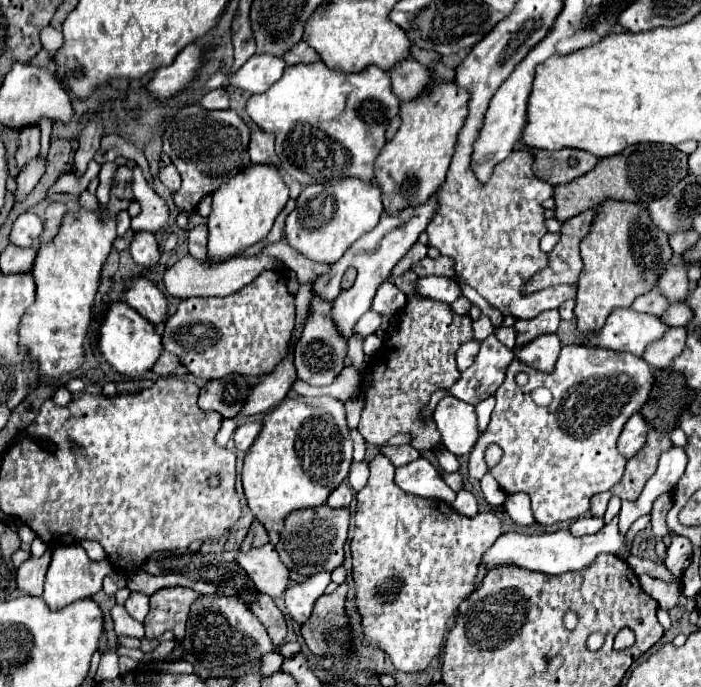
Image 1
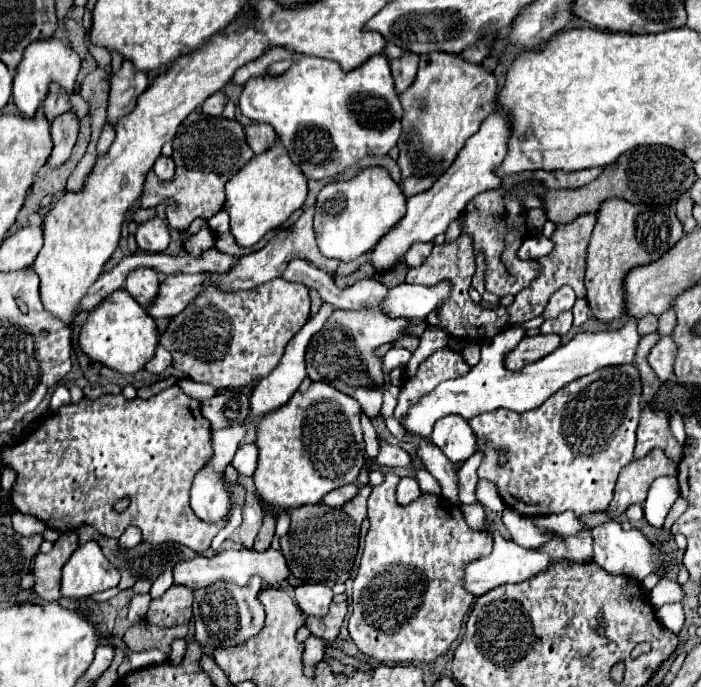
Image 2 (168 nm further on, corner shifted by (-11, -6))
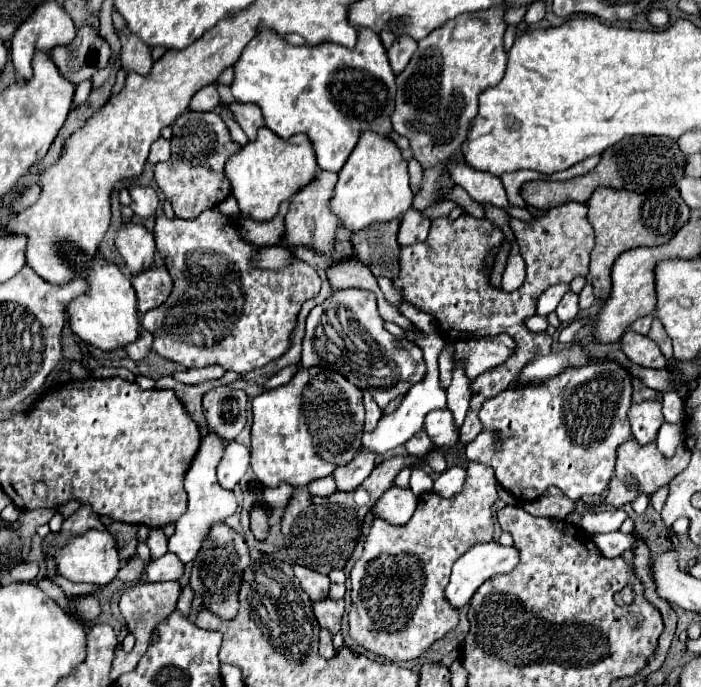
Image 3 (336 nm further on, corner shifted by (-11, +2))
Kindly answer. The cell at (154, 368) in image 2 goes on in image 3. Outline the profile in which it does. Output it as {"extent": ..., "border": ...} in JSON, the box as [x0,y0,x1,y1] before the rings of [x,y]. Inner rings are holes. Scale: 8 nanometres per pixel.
{"extent":[124,329,152,361],"border":[[[140,329],[140,337],[138,337],[138,341],[128,343],[124,349],[126,349],[126,353],[128,353],[130,359],[134,359],[134,361],[142,361],[142,359],[152,351],[152,335],[150,335],[148,331]]]}

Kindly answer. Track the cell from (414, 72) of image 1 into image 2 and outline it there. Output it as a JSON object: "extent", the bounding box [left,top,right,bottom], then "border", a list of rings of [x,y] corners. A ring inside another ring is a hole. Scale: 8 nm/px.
{"extent":[390,53,418,93],"border":[[[414,53],[400,57],[400,59],[390,59],[390,67],[392,67],[392,77],[396,83],[396,93],[404,93],[412,81],[416,79],[418,73],[418,57]]]}

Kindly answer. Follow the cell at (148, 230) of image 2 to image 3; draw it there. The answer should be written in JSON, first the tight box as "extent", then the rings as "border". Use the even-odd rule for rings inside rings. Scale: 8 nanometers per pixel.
{"extent":[128,185,158,219],"border":[[[128,185],[128,193],[132,197],[132,209],[140,219],[146,217],[154,217],[156,215],[156,207],[158,207],[158,197],[156,191],[152,187],[144,187],[144,185]]]}

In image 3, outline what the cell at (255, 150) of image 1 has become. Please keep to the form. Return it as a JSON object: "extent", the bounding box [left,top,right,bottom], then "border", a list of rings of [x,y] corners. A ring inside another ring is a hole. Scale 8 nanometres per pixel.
{"extent":[226,103,264,141],"border":[[[230,103],[230,105],[226,105],[226,109],[238,121],[238,125],[246,133],[248,141],[252,141],[256,137],[256,131],[264,125],[264,117],[260,115],[260,107],[254,107],[252,103]]]}

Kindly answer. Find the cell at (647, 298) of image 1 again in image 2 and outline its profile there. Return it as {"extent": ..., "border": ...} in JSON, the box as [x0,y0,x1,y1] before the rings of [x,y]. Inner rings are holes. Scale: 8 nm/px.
{"extent":[638,313,658,335],"border":[[[648,313],[648,315],[644,315],[644,317],[638,321],[638,327],[640,327],[640,333],[642,333],[642,335],[654,333],[654,331],[658,329],[658,317],[652,315],[652,313]]]}

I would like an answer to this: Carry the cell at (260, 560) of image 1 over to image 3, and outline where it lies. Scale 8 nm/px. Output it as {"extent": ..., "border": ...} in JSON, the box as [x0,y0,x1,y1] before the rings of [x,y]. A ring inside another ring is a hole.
{"extent":[144,553,184,581],"border":[[[166,553],[160,559],[150,561],[144,569],[148,581],[176,581],[182,577],[182,573],[184,573],[184,565],[172,553]]]}

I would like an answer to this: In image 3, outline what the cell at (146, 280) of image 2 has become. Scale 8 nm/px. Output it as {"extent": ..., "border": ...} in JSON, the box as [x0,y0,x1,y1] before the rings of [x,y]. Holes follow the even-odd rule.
{"extent":[116,223,154,273],"border":[[[124,223],[116,233],[116,249],[126,261],[130,273],[140,273],[148,269],[154,261],[154,237],[140,223]]]}

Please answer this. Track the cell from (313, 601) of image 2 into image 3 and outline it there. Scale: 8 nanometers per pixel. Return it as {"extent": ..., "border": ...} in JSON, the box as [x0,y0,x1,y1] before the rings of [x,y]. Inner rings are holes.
{"extent":[294,565,330,601],"border":[[[294,565],[294,571],[296,571],[300,585],[310,595],[312,601],[320,601],[320,599],[328,597],[328,587],[330,587],[328,575],[322,575],[322,573],[308,569],[308,567],[302,567],[302,565]]]}

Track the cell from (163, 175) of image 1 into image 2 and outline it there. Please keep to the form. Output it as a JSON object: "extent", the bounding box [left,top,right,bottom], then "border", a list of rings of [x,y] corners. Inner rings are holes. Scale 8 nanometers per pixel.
{"extent":[154,157,176,181],"border":[[[160,157],[156,163],[154,163],[154,173],[162,179],[162,181],[172,181],[174,179],[174,171],[176,171],[176,167],[174,167],[174,161],[170,159],[170,157]]]}

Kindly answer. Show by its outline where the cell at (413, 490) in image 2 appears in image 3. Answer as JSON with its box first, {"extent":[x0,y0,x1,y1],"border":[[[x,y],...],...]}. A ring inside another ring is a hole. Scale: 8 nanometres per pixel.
{"extent":[372,487,418,525],"border":[[[392,487],[388,493],[382,495],[382,499],[372,507],[372,515],[388,521],[390,525],[406,525],[410,517],[414,515],[414,509],[418,505],[418,497],[412,495],[410,489]]]}

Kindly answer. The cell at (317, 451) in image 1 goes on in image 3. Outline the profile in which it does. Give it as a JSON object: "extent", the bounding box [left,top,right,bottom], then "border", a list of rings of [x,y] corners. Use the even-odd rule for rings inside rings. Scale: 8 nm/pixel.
{"extent":[250,367,364,487],"border":[[[300,367],[286,385],[254,397],[252,411],[254,423],[250,435],[250,465],[264,487],[276,487],[282,481],[292,487],[304,487],[312,479],[328,477],[336,467],[348,465],[360,449],[360,435],[364,433],[362,389],[336,371],[326,371],[322,367]]]}

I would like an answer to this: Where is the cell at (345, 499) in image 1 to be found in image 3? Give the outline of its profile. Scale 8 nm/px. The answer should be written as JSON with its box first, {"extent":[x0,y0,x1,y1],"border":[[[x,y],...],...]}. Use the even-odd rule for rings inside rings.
{"extent":[308,477,336,497],"border":[[[322,477],[322,479],[314,479],[310,485],[308,485],[310,493],[312,495],[318,495],[318,497],[328,497],[332,495],[336,489],[334,489],[334,483],[332,483],[332,477]]]}

